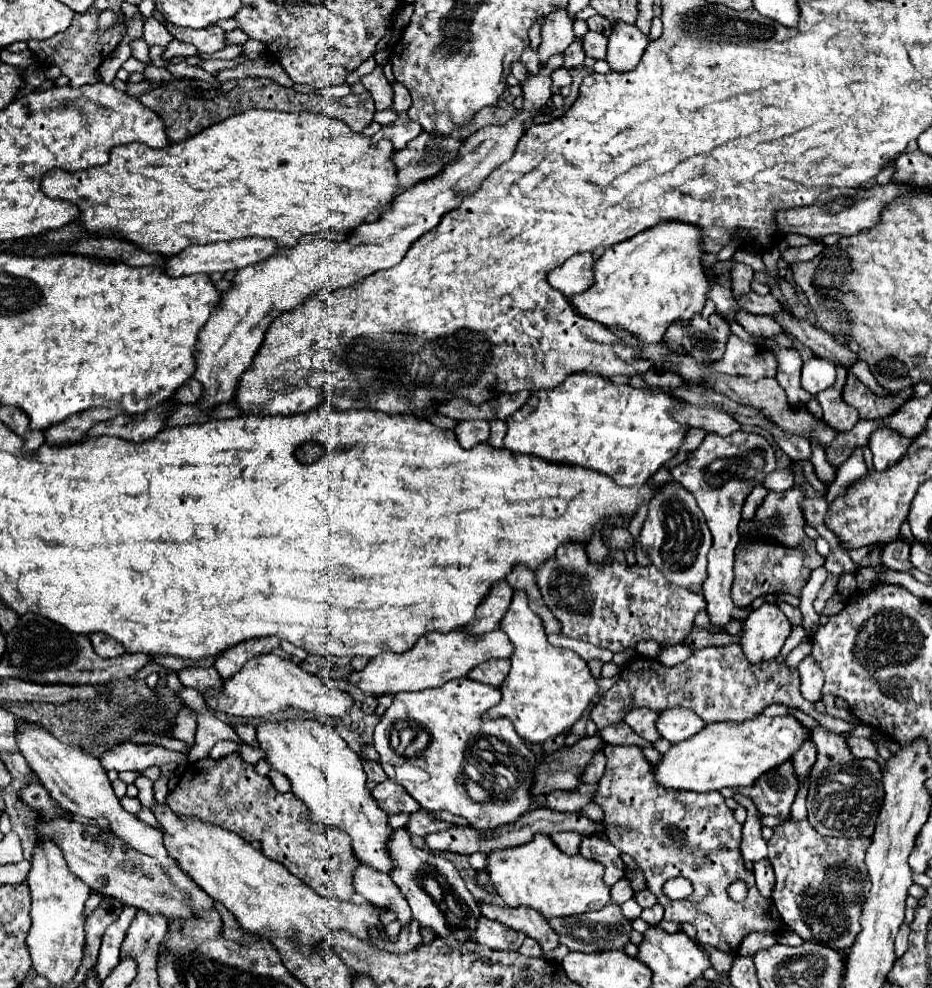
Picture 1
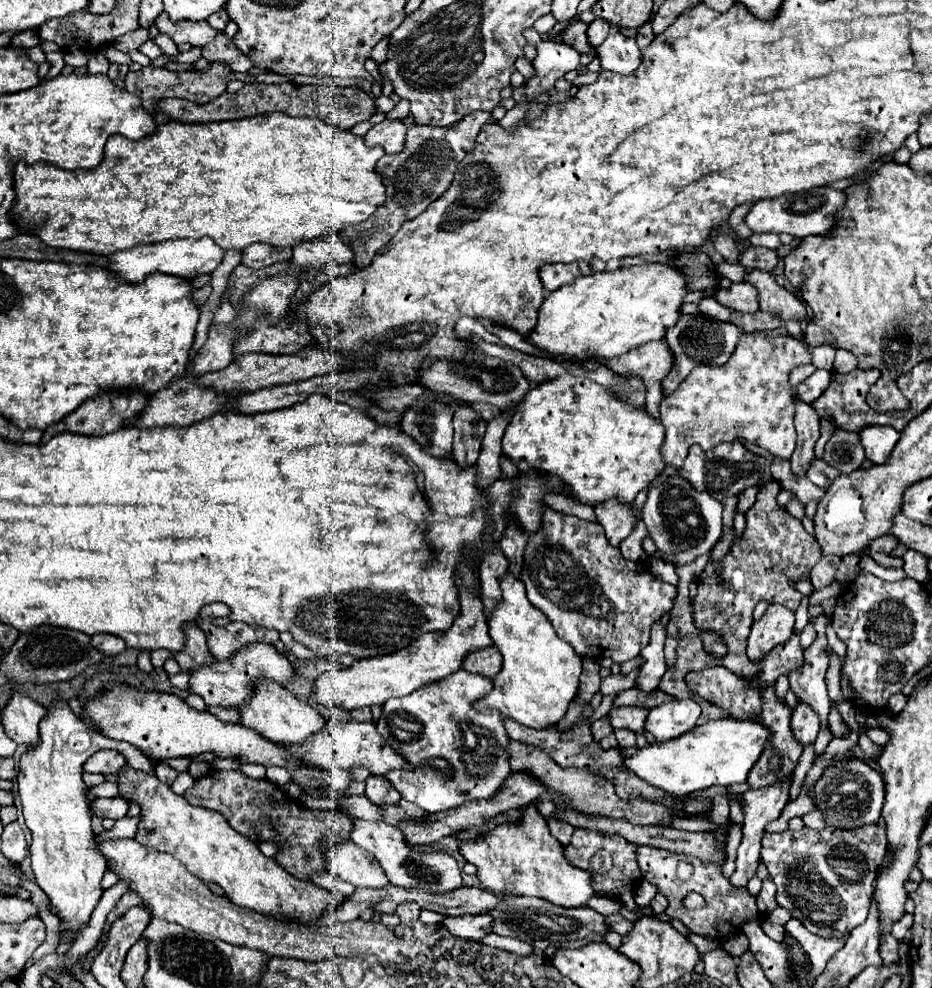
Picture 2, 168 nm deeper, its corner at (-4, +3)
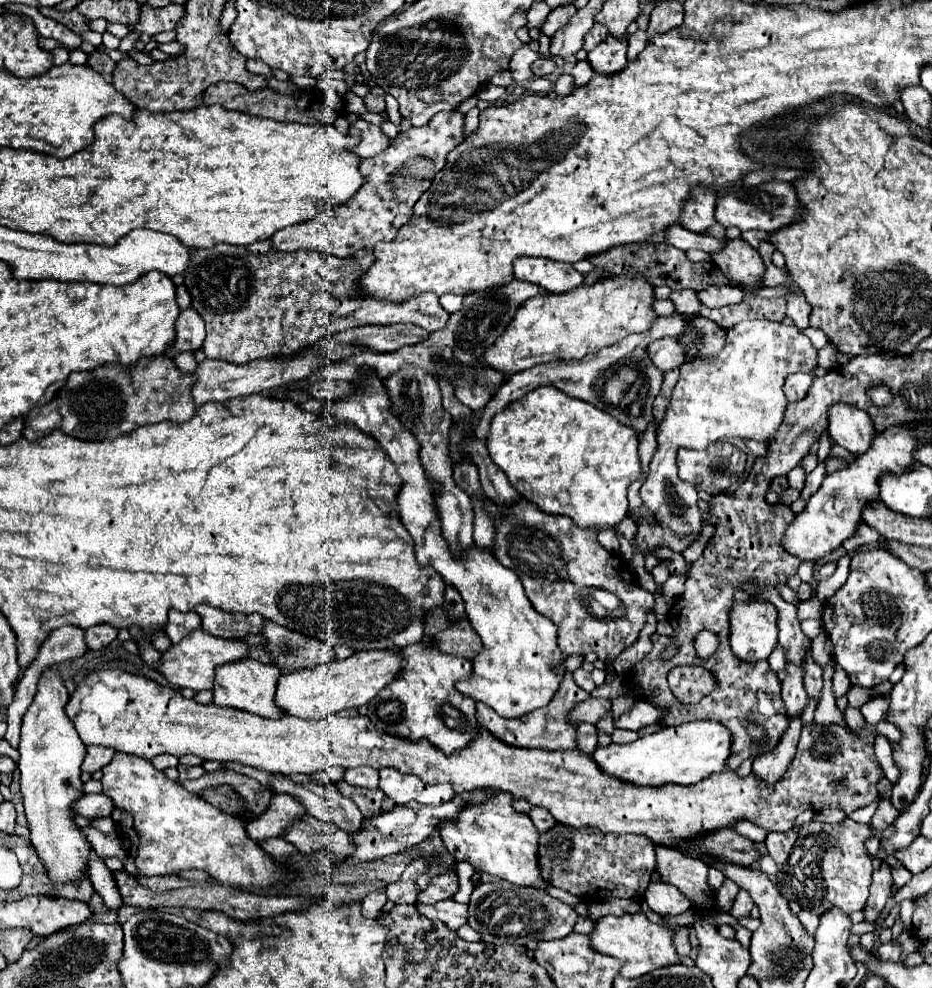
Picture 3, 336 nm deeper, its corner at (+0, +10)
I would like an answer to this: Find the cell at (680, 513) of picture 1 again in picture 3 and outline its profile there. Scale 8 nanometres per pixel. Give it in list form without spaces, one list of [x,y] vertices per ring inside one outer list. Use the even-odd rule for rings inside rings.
[[[743,321],[727,329],[727,341],[723,351],[717,357],[707,357],[703,361],[691,361],[681,365],[679,381],[671,393],[669,407],[665,411],[665,419],[657,427],[657,451],[649,463],[649,475],[639,491],[649,513],[665,527],[669,527],[677,537],[699,539],[703,531],[699,495],[697,489],[677,475],[677,451],[681,447],[705,449],[715,441],[727,441],[733,437],[739,439],[755,439],[769,443],[779,427],[783,425],[787,397],[783,393],[783,383],[789,373],[811,373],[817,367],[817,349],[811,341],[795,327],[787,327],[783,323],[773,321]]]

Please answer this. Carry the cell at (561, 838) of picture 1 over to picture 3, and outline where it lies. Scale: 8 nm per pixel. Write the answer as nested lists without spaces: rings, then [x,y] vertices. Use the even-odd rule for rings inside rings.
[[[533,807],[533,809],[529,811],[529,817],[533,819],[535,827],[537,827],[541,833],[549,831],[549,829],[557,823],[557,821],[553,819],[553,815],[551,815],[547,809],[543,809],[543,807]]]

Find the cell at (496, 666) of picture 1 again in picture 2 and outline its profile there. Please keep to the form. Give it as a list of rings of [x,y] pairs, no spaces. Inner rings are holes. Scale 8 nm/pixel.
[[[495,646],[473,650],[463,660],[463,670],[483,674],[487,678],[493,678],[501,668],[501,654]]]

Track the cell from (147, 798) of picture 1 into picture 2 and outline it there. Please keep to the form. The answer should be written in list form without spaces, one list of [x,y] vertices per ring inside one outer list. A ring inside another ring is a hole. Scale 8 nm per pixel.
[[[55,700],[55,704],[51,708],[47,708],[47,716],[41,720],[39,724],[39,744],[33,748],[29,748],[21,760],[19,760],[19,796],[23,802],[23,816],[25,816],[25,824],[33,834],[33,842],[29,846],[31,850],[31,860],[33,860],[33,872],[37,878],[39,888],[47,894],[47,898],[51,900],[51,904],[59,910],[59,920],[61,920],[61,934],[67,930],[75,930],[79,932],[79,928],[83,928],[91,916],[91,912],[95,910],[99,896],[103,894],[101,888],[101,878],[107,870],[107,860],[103,854],[97,852],[95,848],[95,834],[91,830],[91,810],[87,804],[87,786],[83,782],[83,764],[89,760],[89,756],[93,756],[97,750],[117,750],[125,756],[127,764],[131,764],[137,770],[149,772],[153,774],[153,766],[149,762],[147,756],[143,756],[143,752],[127,742],[115,742],[111,738],[101,736],[99,732],[91,730],[85,722],[79,720],[79,716],[67,706],[67,702],[63,700]]]

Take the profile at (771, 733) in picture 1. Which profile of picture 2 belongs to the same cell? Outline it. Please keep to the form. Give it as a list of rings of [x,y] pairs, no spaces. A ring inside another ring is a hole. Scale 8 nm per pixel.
[[[713,720],[685,732],[685,736],[675,740],[639,748],[633,756],[623,758],[623,766],[635,772],[635,776],[647,784],[653,784],[675,798],[683,798],[709,786],[731,786],[745,782],[769,738],[771,732],[751,720]]]

